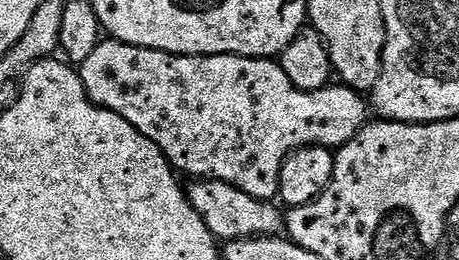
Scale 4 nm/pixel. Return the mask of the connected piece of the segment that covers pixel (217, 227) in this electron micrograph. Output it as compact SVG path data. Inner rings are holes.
M215 178L209 180L194 180L185 187L186 198L192 204L192 208L196 208L196 212L200 216L200 220L204 220L204 224L208 224L208 232L212 232L215 239L221 240L223 243L234 242L237 238L264 238L267 236L278 236L284 230L284 214L280 209L274 207L273 201L265 202L256 196L248 196L248 192L240 192L240 188L236 188L227 182L221 182Z

